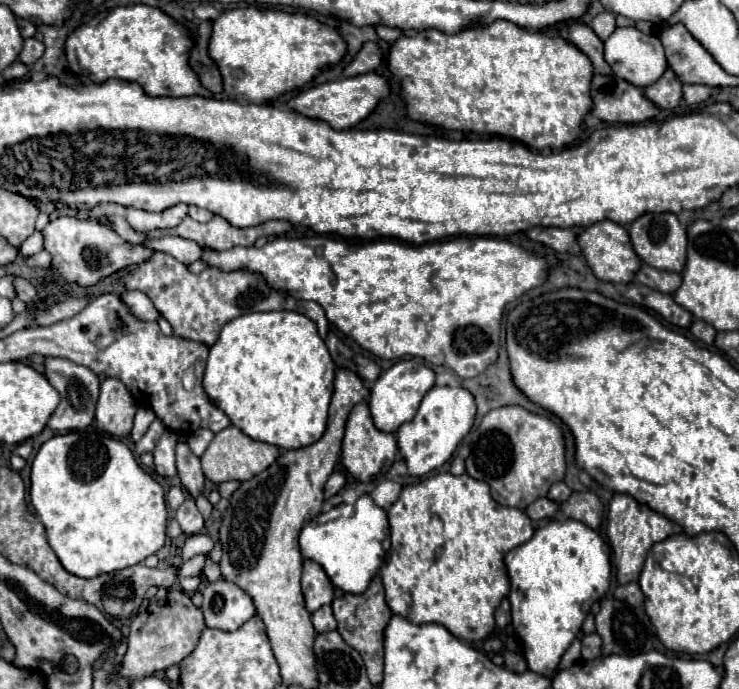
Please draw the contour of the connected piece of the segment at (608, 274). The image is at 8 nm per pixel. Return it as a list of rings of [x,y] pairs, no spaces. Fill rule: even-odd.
[[[604,219],[600,223],[584,227],[578,233],[576,241],[578,241],[580,249],[582,249],[582,255],[586,257],[586,263],[590,265],[590,269],[594,271],[594,275],[598,279],[610,281],[610,283],[624,283],[624,285],[634,279],[636,269],[640,267],[640,259],[638,259],[638,255],[632,249],[632,243],[630,243],[626,227]]]

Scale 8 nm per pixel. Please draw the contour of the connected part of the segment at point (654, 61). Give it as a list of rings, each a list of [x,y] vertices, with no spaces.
[[[624,27],[616,29],[606,41],[604,41],[604,59],[612,67],[614,75],[626,79],[628,83],[636,87],[648,87],[656,83],[664,69],[668,67],[666,57],[664,57],[664,47],[656,35],[644,35],[642,31],[634,27]]]

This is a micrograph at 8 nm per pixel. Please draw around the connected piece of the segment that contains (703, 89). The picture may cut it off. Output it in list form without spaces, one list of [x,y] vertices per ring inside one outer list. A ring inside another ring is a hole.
[[[684,85],[682,87],[682,97],[688,105],[696,105],[696,103],[702,103],[706,101],[710,95],[712,95],[712,87],[706,87],[706,85]]]

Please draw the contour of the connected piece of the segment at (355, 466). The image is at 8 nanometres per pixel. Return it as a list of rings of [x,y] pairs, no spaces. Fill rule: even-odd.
[[[366,401],[354,405],[354,409],[350,411],[350,417],[348,417],[348,423],[346,423],[346,435],[344,435],[344,443],[342,443],[342,463],[344,463],[344,467],[356,479],[360,479],[362,483],[368,483],[382,471],[382,467],[388,469],[396,461],[396,455],[398,455],[396,435],[378,431],[374,427]]]

